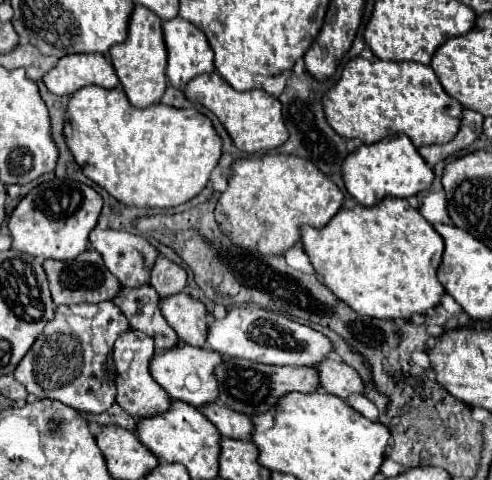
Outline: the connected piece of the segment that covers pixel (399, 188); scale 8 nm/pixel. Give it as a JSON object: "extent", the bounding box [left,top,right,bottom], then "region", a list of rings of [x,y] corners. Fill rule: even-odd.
{"extent":[342,134,434,206],"region":[[[394,134],[374,144],[362,144],[354,152],[350,152],[346,162],[342,162],[342,180],[346,190],[362,206],[374,206],[386,196],[394,196],[394,198],[416,196],[418,192],[430,188],[434,180],[434,172],[418,154],[416,146],[410,142],[408,136]]]}

